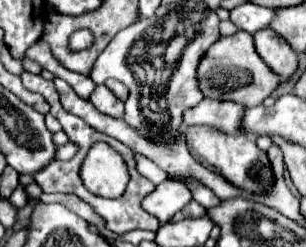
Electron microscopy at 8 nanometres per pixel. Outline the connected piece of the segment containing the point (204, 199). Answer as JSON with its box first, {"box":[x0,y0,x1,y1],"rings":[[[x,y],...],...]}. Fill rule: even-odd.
{"box":[184,181,220,209],"rings":[[[184,181],[190,189],[192,189],[192,195],[194,195],[194,201],[198,201],[202,207],[206,209],[212,209],[216,205],[220,205],[220,199],[204,185],[196,185],[196,181]]]}

